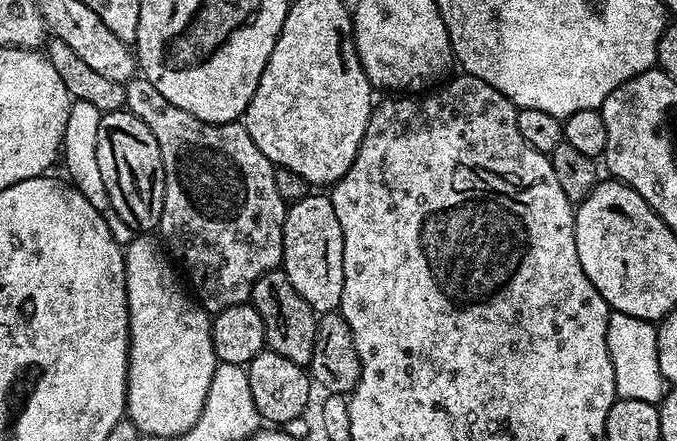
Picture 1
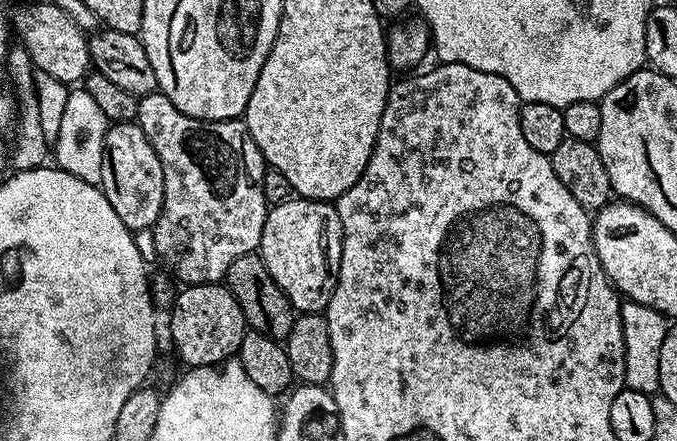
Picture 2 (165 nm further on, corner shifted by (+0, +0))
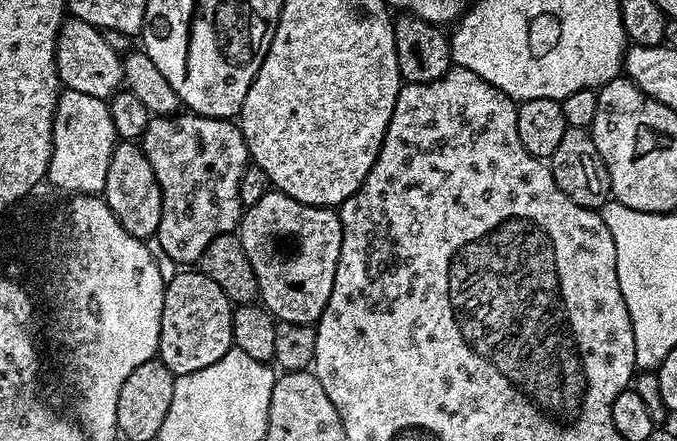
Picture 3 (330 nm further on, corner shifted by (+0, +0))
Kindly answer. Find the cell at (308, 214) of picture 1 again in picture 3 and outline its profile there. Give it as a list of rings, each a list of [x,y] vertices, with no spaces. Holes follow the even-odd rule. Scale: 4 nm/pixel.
[[[269,190],[258,202],[243,209],[238,235],[250,266],[254,266],[264,307],[277,321],[315,325],[330,298],[342,250],[339,211],[303,204],[282,191]]]

